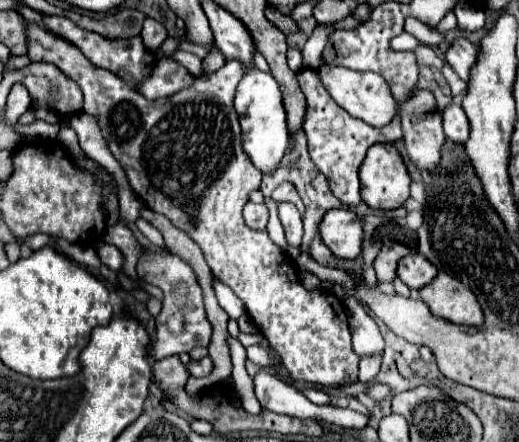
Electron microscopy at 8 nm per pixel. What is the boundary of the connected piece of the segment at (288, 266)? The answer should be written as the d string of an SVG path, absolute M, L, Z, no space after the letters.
M27 18L23 22L27 24L29 60L51 62L79 84L85 94L83 110L97 120L111 154L127 172L129 186L135 190L145 206L165 214L177 228L193 238L193 242L203 250L205 262L209 264L213 276L237 294L247 314L251 314L255 326L269 340L271 348L275 348L281 356L291 378L297 382L333 388L355 382L359 376L359 356L351 350L351 332L341 300L335 294L329 296L321 290L305 290L295 274L295 264L289 258L283 258L283 252L271 242L267 232L255 232L243 222L243 206L247 204L247 194L251 190L257 190L261 182L261 172L253 166L249 156L243 156L241 128L233 110L233 96L243 77L243 66L239 62L227 62L217 72L199 76L193 86L179 90L169 98L147 100L141 92L123 82L119 76L91 64L73 44L43 30L39 24Z

